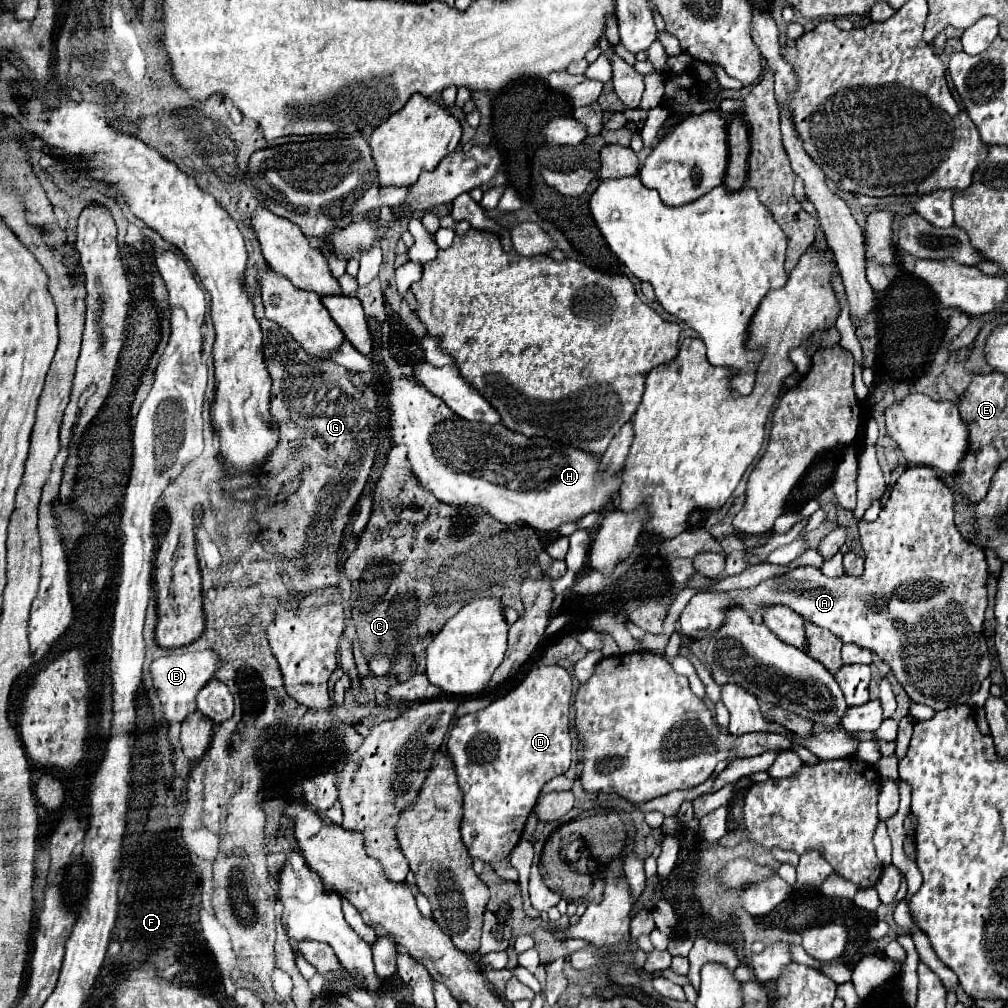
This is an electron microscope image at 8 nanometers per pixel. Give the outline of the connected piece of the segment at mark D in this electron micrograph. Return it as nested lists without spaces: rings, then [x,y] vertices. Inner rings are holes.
[[[538,666],[506,696],[494,700],[484,710],[462,716],[454,722],[446,750],[450,752],[458,786],[464,792],[462,838],[472,858],[478,858],[494,868],[502,880],[518,882],[518,870],[510,864],[510,854],[516,848],[524,824],[536,806],[540,790],[552,778],[564,774],[572,760],[572,738],[568,730],[572,678],[562,666]]]

